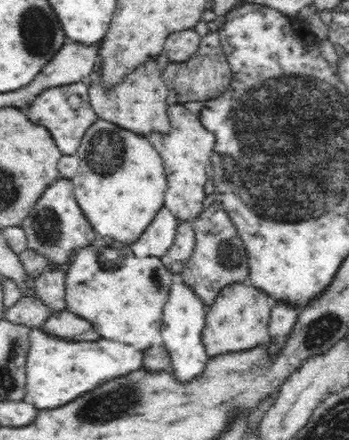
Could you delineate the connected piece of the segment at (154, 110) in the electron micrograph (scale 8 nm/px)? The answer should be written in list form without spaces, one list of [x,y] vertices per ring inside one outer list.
[[[148,58],[126,79],[117,84],[105,82],[105,68],[97,62],[90,77],[86,80],[88,97],[99,119],[111,121],[118,127],[136,131],[147,137],[151,132],[171,130],[171,123],[167,114],[168,90],[162,76],[162,68],[155,58]]]

